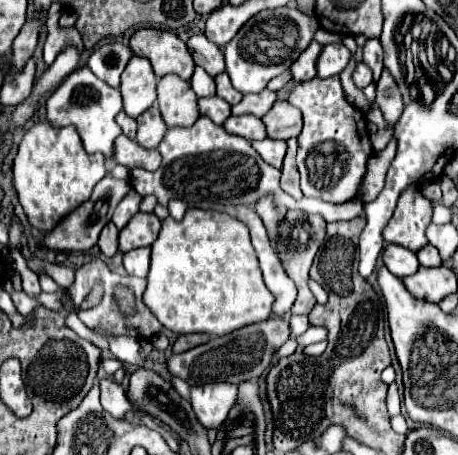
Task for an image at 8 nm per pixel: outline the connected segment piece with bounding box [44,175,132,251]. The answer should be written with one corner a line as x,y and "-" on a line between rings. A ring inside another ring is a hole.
106,175
96,187
92,197
82,203
78,209
74,209
70,215
66,215
58,227
52,233
44,235
44,247
54,249
54,251
86,251
92,245
96,245
100,231
104,229
104,225
110,221
116,205
126,197
126,193
130,191
130,181
124,179
114,179
112,175

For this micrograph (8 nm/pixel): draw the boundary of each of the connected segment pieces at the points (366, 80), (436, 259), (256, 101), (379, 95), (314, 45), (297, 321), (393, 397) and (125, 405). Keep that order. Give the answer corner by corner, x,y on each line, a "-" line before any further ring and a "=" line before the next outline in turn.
358,63
358,67
356,67
356,71
354,71
352,79
354,79
356,87
364,89
366,85
370,85
370,83
372,83
372,71
368,69
368,65
366,65
366,63
=
426,245
424,249
420,249
418,259
420,259
420,265
424,265
424,267
440,267
442,265
438,249
432,245
=
264,89
256,95
244,95
244,99
232,107
232,115
244,115
244,113
252,113
256,117
264,117
270,107
276,101
276,93
270,89
=
382,71
382,77
376,83
376,105
382,109
384,119
390,125
396,125
404,105
402,105
402,95
396,87
396,81
392,79
392,75
388,75
388,71
=
312,39
308,49
304,49
300,53
300,57
296,59
296,63
292,63
292,67
290,67
294,81
302,83
302,81
316,77
316,59
318,59
320,51
322,51
322,45
316,39
=
292,315
290,317
290,329
292,329
292,335
294,337
302,335
308,327
310,327
310,323
308,323
308,317
306,315
=
390,383
388,385
388,411
390,415
398,415
400,413
400,397
398,397
398,385
396,383
=
100,379
100,399
102,399
102,407
112,413
114,417
124,417
128,411
134,411
136,409
132,407
132,403
128,401
126,393
124,393
124,387
114,383
112,379

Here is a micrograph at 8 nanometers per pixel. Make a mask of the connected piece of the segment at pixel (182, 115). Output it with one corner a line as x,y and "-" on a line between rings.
164,75
158,83
158,103
162,119
168,127
190,127
200,117
198,113
198,97
192,91
190,83
176,77

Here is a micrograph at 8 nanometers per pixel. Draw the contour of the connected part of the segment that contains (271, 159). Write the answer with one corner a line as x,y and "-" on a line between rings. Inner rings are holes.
266,137
262,141
252,141
252,147
266,163
270,163
276,169
282,169
282,159
286,155
286,141
276,141

